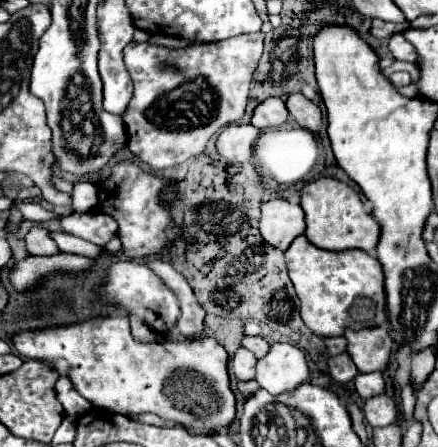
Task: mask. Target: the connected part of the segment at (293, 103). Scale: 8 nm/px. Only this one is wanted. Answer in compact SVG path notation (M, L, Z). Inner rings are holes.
M292 93L286 101L286 107L288 107L288 113L290 117L304 129L312 131L312 133L318 133L320 129L320 123L322 123L322 111L320 107L306 99L302 93Z

